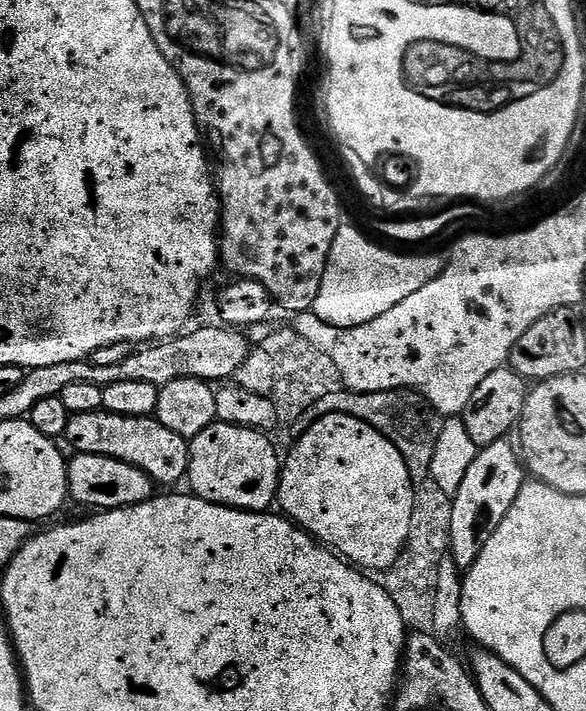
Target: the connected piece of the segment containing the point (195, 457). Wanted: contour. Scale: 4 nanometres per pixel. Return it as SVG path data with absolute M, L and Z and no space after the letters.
M214 423L206 430L202 430L202 434L191 437L188 446L188 475L186 477L186 484L189 484L191 491L197 496L201 496L203 500L209 500L212 504L224 504L228 508L240 508L244 512L268 512L269 509L277 503L276 492L280 488L280 470L282 467L281 453L276 453L274 445L268 441L269 437L263 432L255 432L249 428L243 428L242 426L234 426L233 424Z

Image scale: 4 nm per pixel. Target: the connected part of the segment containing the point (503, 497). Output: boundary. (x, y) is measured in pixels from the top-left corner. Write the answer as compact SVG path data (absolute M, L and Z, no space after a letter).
M502 439L490 444L483 445L477 455L470 464L464 476L464 480L460 484L460 488L452 496L452 517L450 519L449 530L449 555L453 565L460 570L471 568L477 558L480 549L480 532L488 521L498 522L510 510L513 505L514 498L518 496L521 486L526 482L526 470L521 462L519 453L515 445L509 443L509 439Z

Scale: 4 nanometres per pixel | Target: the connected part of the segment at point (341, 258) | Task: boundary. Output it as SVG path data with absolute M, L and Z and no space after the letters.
M356 226L340 227L320 279L320 289L314 297L316 316L330 326L353 328L374 322L374 318L386 314L386 310L394 310L398 302L422 290L426 282L430 282L443 270L439 259L408 260L376 251L376 248L360 240L358 231Z

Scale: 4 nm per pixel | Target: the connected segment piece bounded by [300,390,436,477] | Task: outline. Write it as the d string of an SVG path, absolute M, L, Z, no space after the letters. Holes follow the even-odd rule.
M339 390L327 394L324 398L309 403L301 414L301 425L307 426L330 414L346 414L366 422L378 434L382 434L392 445L398 448L398 454L406 458L410 475L429 475L431 459L434 457L436 432L428 425L429 413L415 392L397 390L395 392L350 392ZM428 415L428 416L427 416Z

